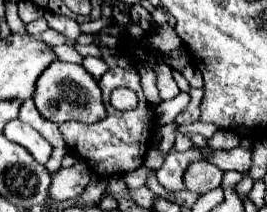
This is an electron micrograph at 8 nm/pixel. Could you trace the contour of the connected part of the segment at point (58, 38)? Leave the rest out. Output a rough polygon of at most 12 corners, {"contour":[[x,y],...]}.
{"contour":[[46,29],[40,39],[48,45],[64,45],[66,35]]}

